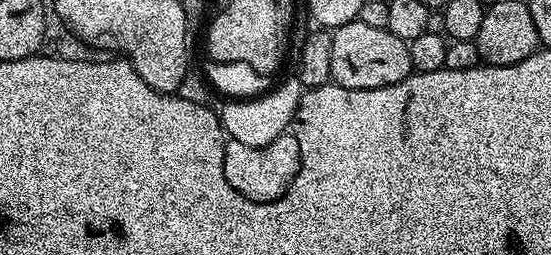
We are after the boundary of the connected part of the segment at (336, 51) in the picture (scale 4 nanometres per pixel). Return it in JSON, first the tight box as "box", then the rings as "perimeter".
{"box":[330,21,413,89],"perimeter":[[[353,21],[332,31],[330,45],[331,82],[350,89],[378,89],[394,85],[413,74],[407,42],[388,29],[374,29]]]}

